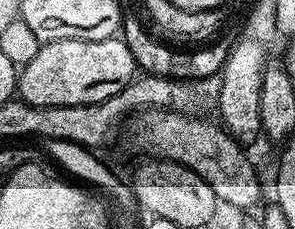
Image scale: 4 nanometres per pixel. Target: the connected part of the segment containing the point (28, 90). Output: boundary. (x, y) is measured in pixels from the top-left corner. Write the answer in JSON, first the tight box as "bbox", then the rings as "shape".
{"bbox":[18,37,137,106],"shape":[[[122,37],[106,40],[58,40],[41,45],[38,56],[18,74],[18,94],[31,106],[89,106],[121,94],[137,77],[134,56]]]}

